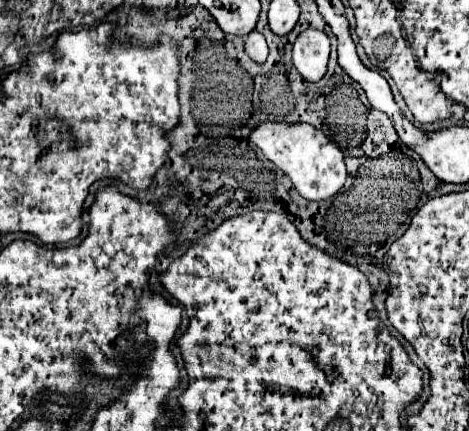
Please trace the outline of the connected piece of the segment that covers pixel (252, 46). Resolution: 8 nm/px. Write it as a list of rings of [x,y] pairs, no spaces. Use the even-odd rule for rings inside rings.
[[[251,31],[243,41],[245,41],[245,51],[247,51],[247,55],[249,55],[253,61],[257,61],[257,63],[265,63],[267,55],[269,55],[265,37],[263,37],[259,31]]]

